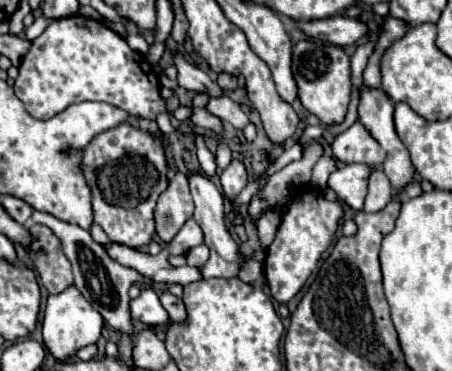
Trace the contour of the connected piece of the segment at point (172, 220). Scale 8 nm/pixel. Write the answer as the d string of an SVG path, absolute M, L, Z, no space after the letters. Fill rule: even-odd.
M176 174L170 180L166 192L160 196L154 212L156 232L160 240L170 242L178 234L182 224L192 216L192 212L194 212L194 202L190 198L188 180L184 174Z

